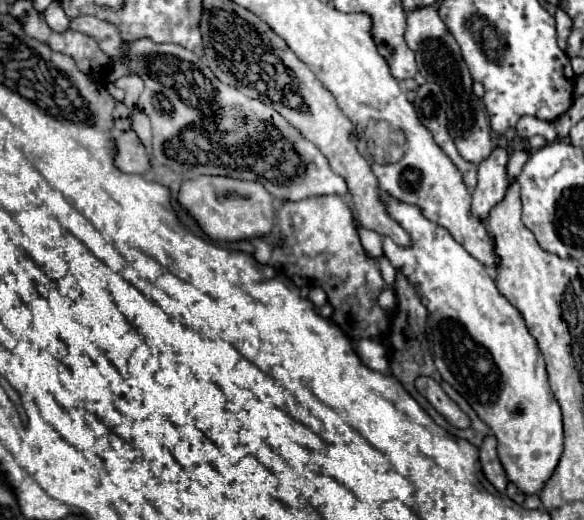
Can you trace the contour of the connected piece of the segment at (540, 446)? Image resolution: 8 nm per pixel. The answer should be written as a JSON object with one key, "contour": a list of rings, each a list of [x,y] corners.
{"contour":[[[383,194],[387,212],[395,218],[405,232],[411,236],[411,248],[399,248],[391,238],[383,238],[383,254],[391,260],[395,268],[401,268],[403,274],[417,286],[423,302],[427,304],[427,340],[433,354],[435,366],[439,368],[445,382],[449,382],[467,402],[473,406],[477,416],[495,432],[497,452],[501,464],[507,472],[507,478],[525,494],[539,494],[545,482],[553,476],[559,458],[563,454],[563,418],[557,400],[547,382],[545,362],[535,344],[535,338],[527,332],[519,312],[511,302],[499,292],[497,282],[489,276],[487,268],[473,258],[451,232],[435,222],[429,222],[419,208],[409,204],[399,204],[399,200]]]}

